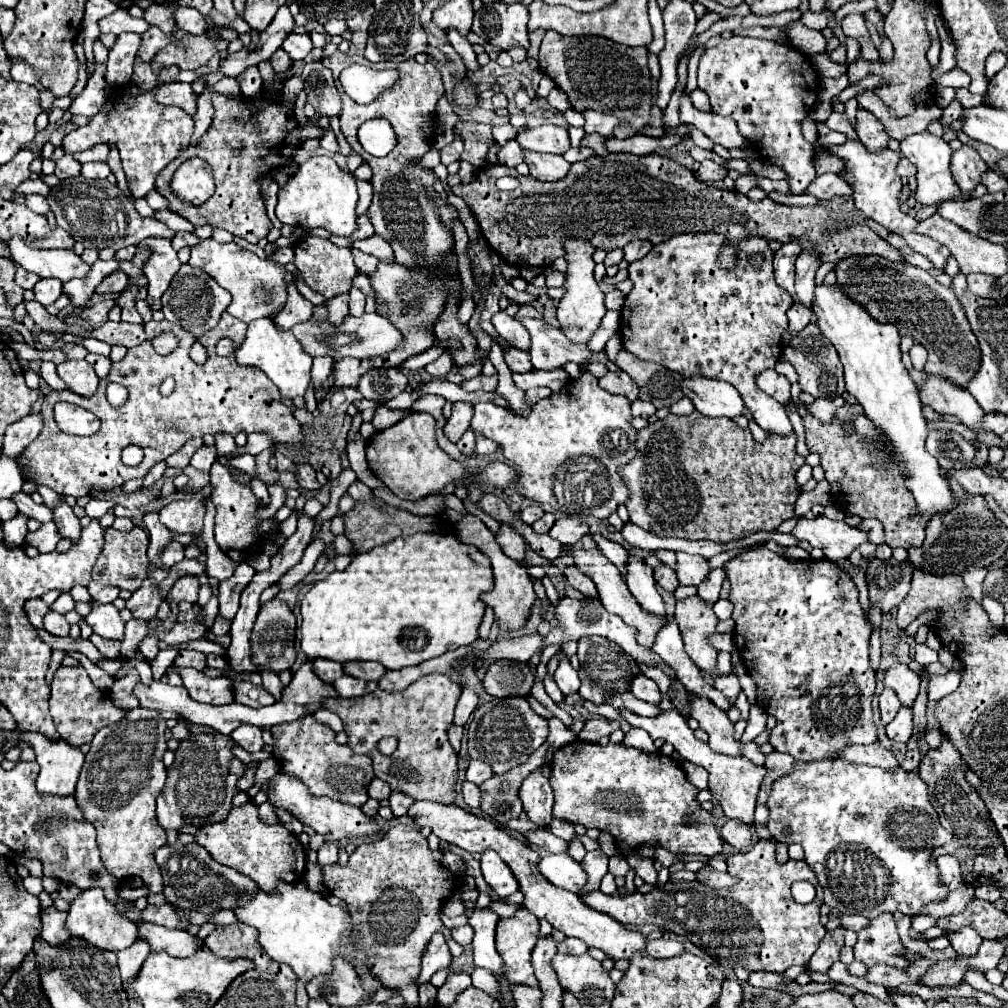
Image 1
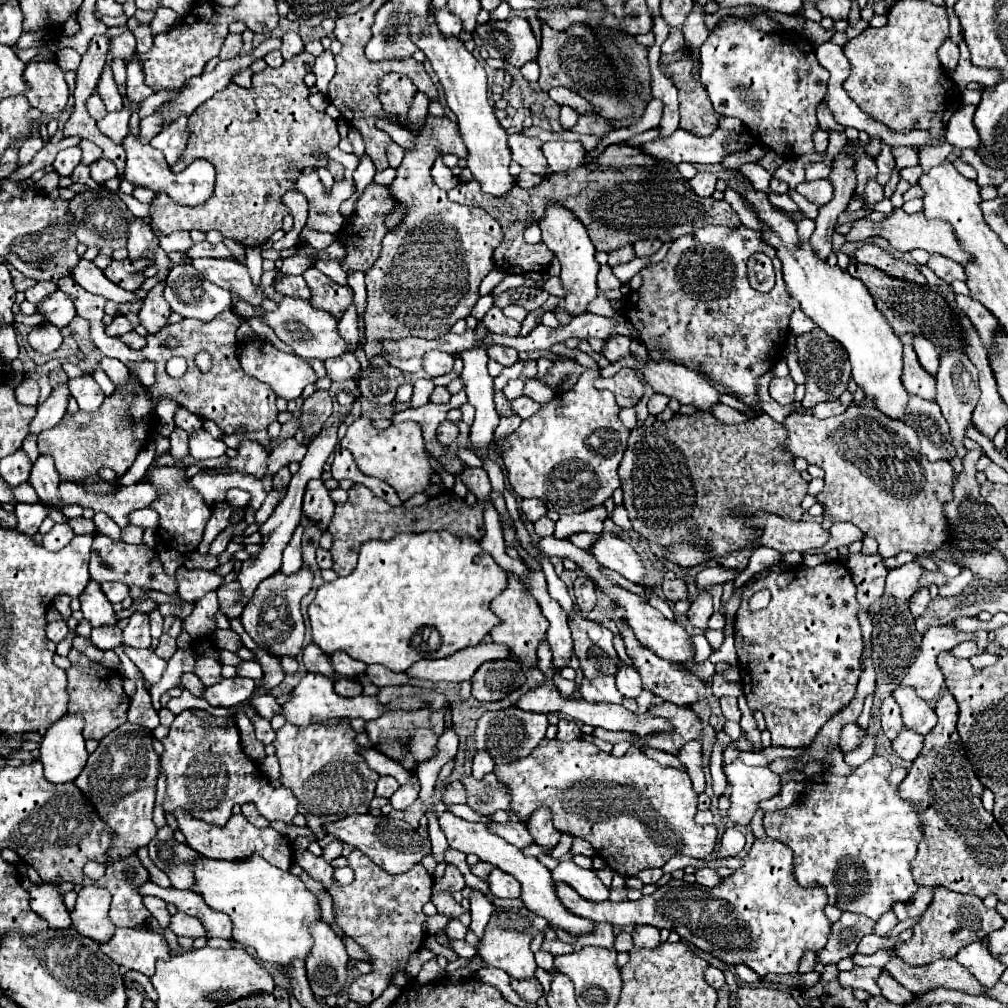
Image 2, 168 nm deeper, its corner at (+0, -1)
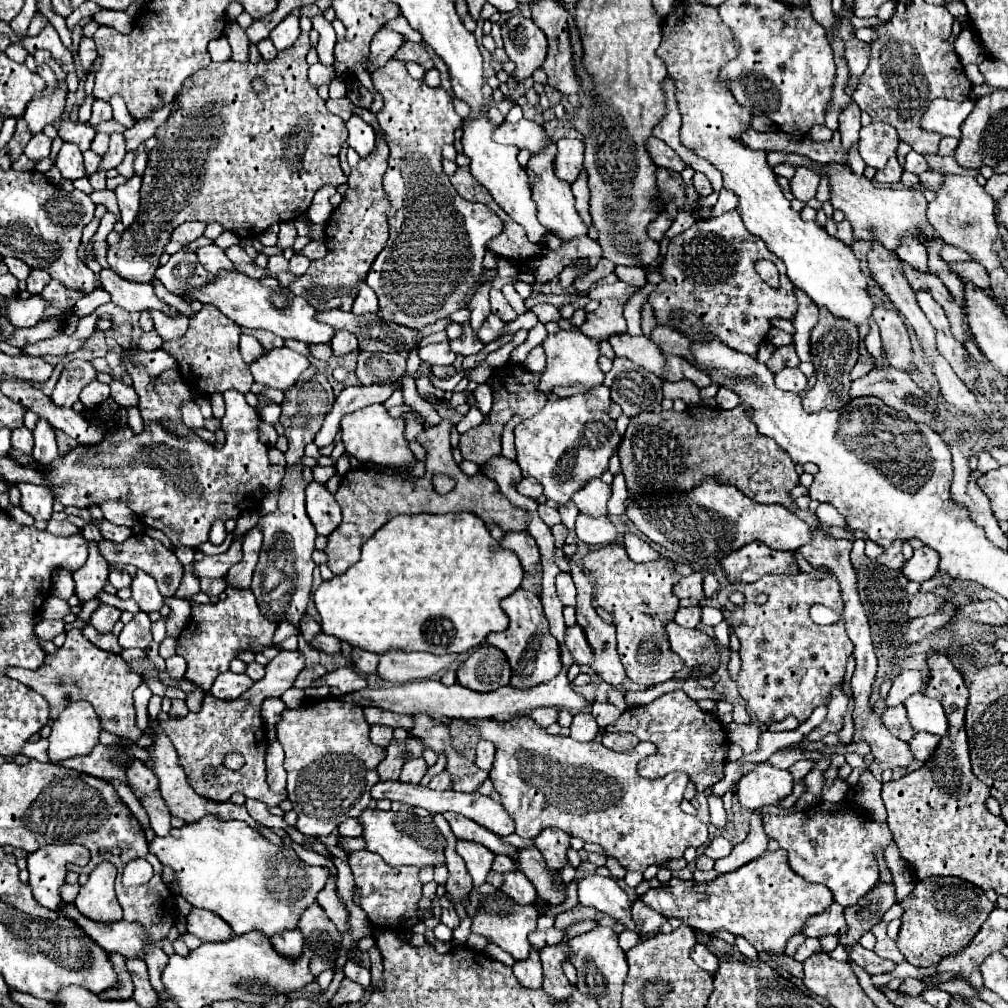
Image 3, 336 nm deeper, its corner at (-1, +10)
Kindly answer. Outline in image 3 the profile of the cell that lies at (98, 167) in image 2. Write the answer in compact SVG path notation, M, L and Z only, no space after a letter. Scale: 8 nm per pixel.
M96 133L96 137L94 137L90 149L92 149L94 153L98 153L98 155L104 155L106 149L108 149L108 139L110 139L108 133Z

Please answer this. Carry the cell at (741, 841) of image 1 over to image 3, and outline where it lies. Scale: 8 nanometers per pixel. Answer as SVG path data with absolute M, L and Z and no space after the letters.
M720 835L720 837L716 837L706 849L704 849L704 855L708 855L710 859L722 859L722 857L726 857L728 853L732 851L732 843L724 837L724 835Z

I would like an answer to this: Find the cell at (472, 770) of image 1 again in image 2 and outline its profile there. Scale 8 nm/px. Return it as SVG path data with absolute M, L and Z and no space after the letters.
M477 752L475 754L475 758L473 758L473 776L477 780L481 780L485 774L493 772L493 768L495 768L495 762L487 752Z

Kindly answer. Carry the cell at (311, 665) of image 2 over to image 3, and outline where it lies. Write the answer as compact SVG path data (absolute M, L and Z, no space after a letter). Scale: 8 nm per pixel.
M306 615L306 617L302 617L302 625L300 625L300 633L302 633L302 637L310 643L312 641L312 637L314 635L318 635L320 633L320 625L310 617L310 615Z

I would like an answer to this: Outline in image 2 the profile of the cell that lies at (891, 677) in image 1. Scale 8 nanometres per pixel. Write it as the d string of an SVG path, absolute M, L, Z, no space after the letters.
M897 684L893 690L895 702L901 706L903 714L903 724L919 734L927 734L935 724L937 724L937 714L929 708L925 700L913 692L913 688L905 688L903 684Z

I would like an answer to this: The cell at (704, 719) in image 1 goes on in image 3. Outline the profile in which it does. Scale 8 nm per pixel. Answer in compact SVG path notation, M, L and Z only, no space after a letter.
M612 543L586 553L582 565L594 575L596 603L612 615L618 655L626 669L626 677L644 687L672 679L672 675L684 667L684 661L672 653L666 637L666 621L674 619L674 613L678 611L678 597L674 597L672 589L682 579L682 575L674 571L674 561L658 557L656 561L634 563L626 555L624 545Z

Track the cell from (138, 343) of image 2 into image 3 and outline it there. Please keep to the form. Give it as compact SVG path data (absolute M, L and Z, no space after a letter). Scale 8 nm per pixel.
M150 331L150 333L144 333L144 335L140 337L138 347L144 349L144 351L156 351L156 349L162 349L162 343L164 343L164 341L158 339L154 331Z

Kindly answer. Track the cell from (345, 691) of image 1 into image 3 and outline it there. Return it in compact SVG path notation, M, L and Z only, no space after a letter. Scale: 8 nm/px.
M340 667L336 671L330 671L324 677L320 677L316 683L328 685L328 687L338 687L342 693L352 693L352 691L360 691L360 689L368 687L366 679L350 667Z

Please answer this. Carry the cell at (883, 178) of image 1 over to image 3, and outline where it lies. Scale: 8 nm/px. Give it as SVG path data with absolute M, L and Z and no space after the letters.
M966 261L966 263L950 263L950 269L954 273L958 273L958 277L972 281L974 285L978 285L980 289L990 289L990 277L986 273L986 269L976 263L976 261Z

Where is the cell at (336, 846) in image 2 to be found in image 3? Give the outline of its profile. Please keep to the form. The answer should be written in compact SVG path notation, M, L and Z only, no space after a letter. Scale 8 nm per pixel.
M346 819L338 825L338 833L342 837L362 837L362 823L358 819Z

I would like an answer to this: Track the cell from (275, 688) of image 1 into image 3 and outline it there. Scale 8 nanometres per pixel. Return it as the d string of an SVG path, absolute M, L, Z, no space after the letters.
M201 578L200 585L202 585L202 591L209 596L219 596L226 589L226 581L224 578Z

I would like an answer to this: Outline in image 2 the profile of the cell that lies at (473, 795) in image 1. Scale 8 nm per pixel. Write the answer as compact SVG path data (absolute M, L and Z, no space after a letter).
M451 782L445 792L443 792L443 802L449 804L465 804L467 796L465 796L465 786L461 782Z

